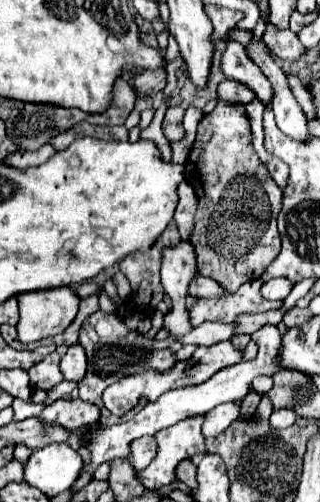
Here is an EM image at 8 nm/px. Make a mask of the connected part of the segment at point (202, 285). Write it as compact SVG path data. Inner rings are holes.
M195 275L195 279L189 285L189 293L193 297L211 297L211 295L213 297L223 297L223 295L227 295L223 291L223 287L219 287L215 281L211 281L207 277L201 277L201 275Z

